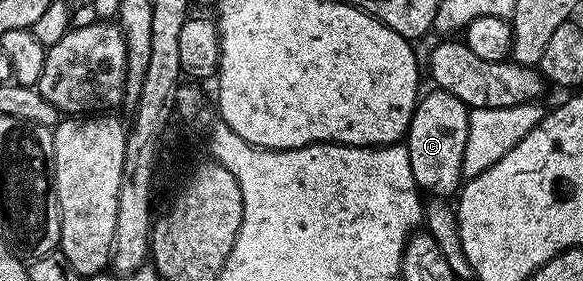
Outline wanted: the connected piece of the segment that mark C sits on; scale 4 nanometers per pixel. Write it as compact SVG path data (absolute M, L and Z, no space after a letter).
M431 89L415 104L405 146L413 169L415 186L431 197L451 197L464 182L462 154L469 138L470 110L453 93Z

